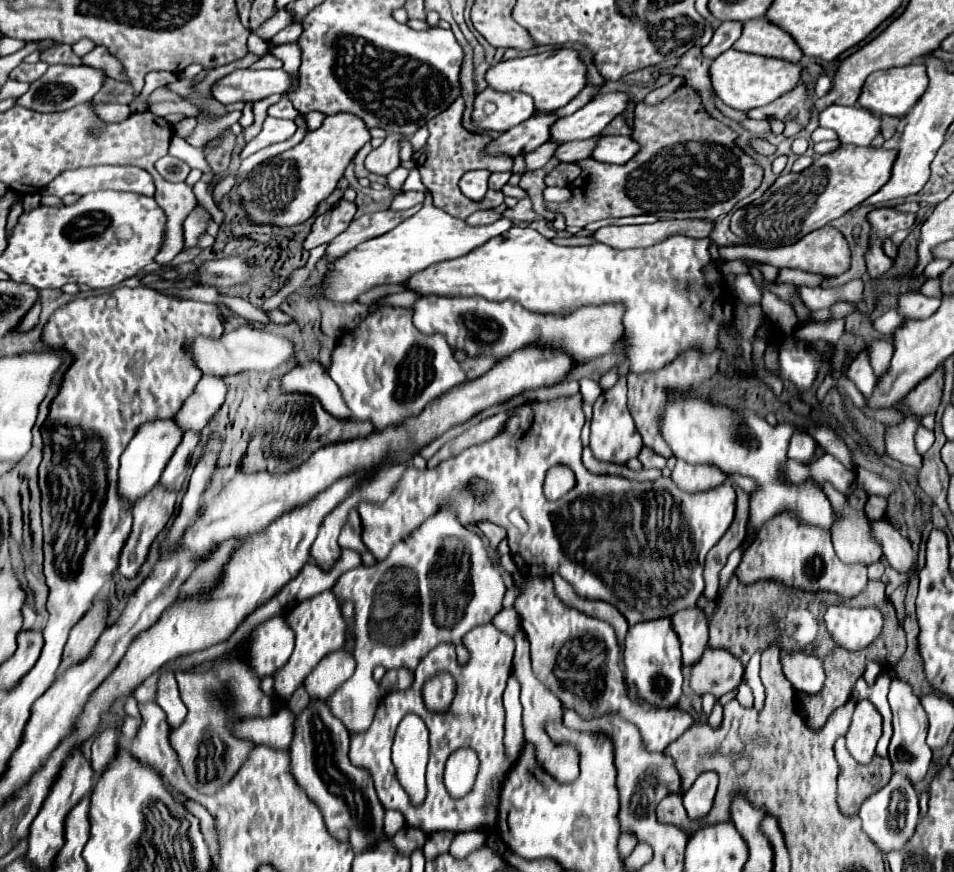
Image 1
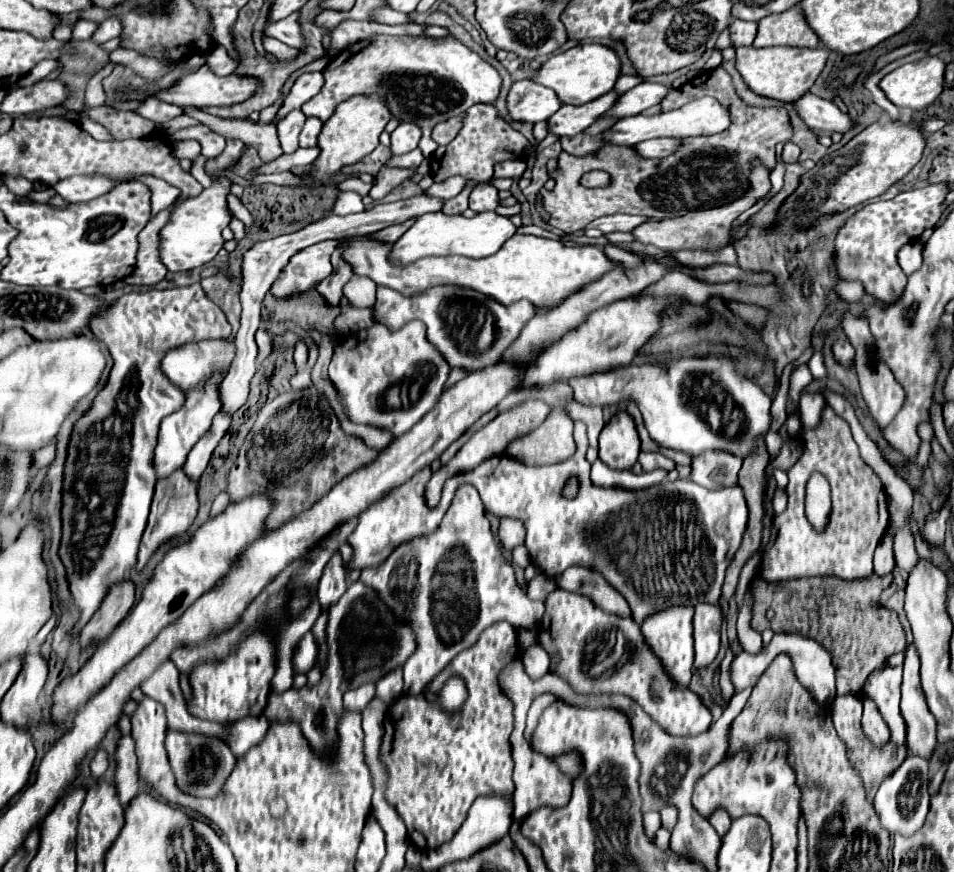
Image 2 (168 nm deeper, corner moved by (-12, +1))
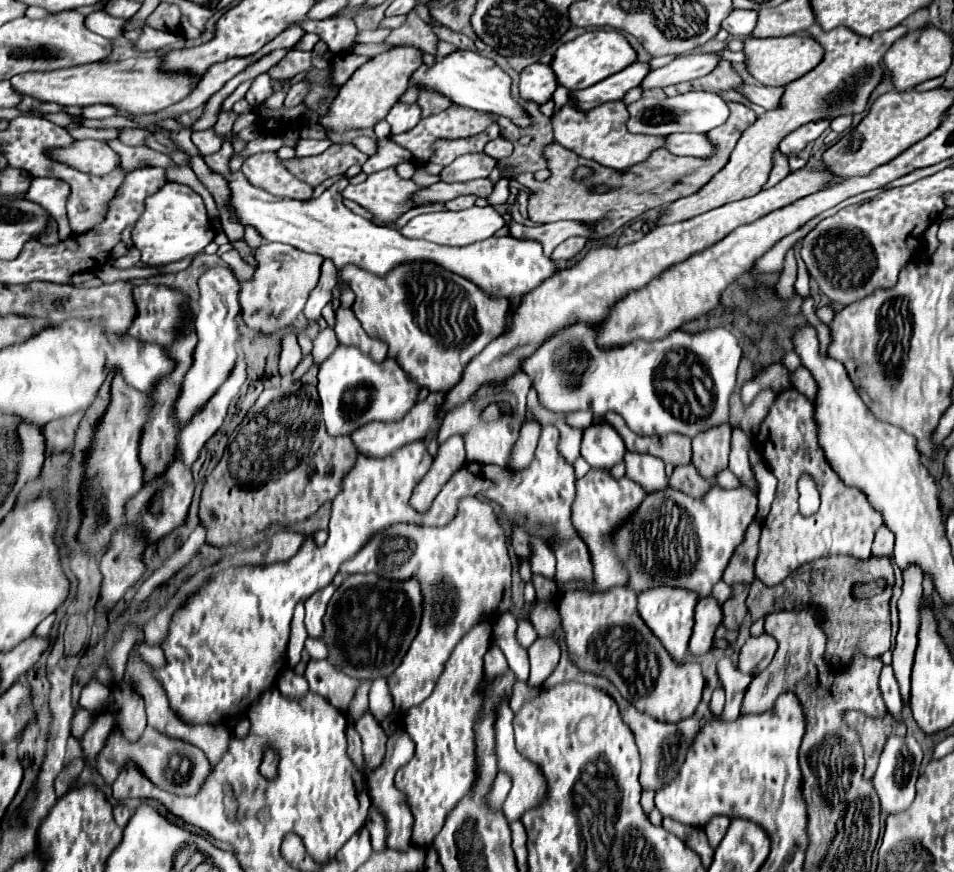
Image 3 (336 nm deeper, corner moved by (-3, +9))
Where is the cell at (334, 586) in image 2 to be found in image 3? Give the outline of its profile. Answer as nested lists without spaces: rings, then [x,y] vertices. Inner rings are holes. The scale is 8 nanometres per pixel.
[[[328,584],[324,588],[320,588],[318,592],[314,592],[308,600],[306,600],[306,630],[308,630],[308,636],[312,638],[320,638],[322,634],[322,616],[324,616],[324,610],[326,610],[326,604],[328,600],[332,598],[334,594],[334,584]]]

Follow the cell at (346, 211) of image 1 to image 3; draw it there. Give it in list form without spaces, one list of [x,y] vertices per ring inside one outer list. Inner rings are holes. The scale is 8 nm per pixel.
[[[262,244],[254,258],[258,262],[258,268],[252,276],[252,280],[242,282],[240,290],[240,304],[244,310],[244,322],[254,328],[262,330],[266,334],[272,334],[288,324],[292,324],[298,314],[304,310],[310,290],[316,286],[320,276],[320,266],[324,258],[320,254],[308,254],[288,244]]]

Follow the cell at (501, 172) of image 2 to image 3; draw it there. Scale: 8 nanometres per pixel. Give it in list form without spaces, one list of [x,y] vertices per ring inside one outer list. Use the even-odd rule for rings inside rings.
[[[496,138],[496,140],[492,140],[492,142],[488,142],[488,146],[484,148],[484,152],[488,154],[488,156],[492,156],[492,158],[496,158],[496,160],[504,160],[504,158],[508,158],[510,154],[512,154],[512,144],[506,140],[506,138]]]

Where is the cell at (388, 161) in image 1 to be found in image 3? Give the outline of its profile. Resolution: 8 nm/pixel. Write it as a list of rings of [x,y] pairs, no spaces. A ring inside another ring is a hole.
[[[394,104],[394,108],[388,112],[386,122],[392,128],[392,134],[402,134],[412,130],[420,122],[420,106],[418,104]]]

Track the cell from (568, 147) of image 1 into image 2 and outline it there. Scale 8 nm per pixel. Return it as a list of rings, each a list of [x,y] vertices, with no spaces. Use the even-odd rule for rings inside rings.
[[[699,98],[683,108],[671,110],[671,112],[659,112],[653,116],[637,114],[631,118],[619,120],[613,128],[605,130],[605,138],[611,144],[625,144],[625,146],[635,146],[637,142],[651,140],[651,138],[691,138],[691,136],[711,136],[711,134],[721,134],[731,126],[731,116],[729,110],[725,110],[715,98]]]

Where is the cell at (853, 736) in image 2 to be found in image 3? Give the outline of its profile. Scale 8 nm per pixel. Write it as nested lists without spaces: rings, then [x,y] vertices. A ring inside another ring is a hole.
[[[850,710],[844,712],[844,722],[856,730],[860,744],[864,748],[864,760],[866,760],[866,768],[864,768],[864,780],[870,780],[876,766],[878,766],[878,756],[884,750],[886,740],[896,734],[896,730],[902,732],[902,726],[898,722],[892,722],[892,718],[864,718],[864,714]]]

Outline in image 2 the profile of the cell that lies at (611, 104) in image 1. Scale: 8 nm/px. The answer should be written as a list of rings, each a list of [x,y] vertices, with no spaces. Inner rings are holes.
[[[643,82],[643,84],[635,86],[635,88],[631,88],[631,90],[627,90],[625,94],[621,94],[617,104],[605,116],[627,118],[627,116],[641,114],[649,106],[659,104],[665,98],[665,94],[669,94],[669,90],[671,90],[671,86],[667,86],[667,84]]]

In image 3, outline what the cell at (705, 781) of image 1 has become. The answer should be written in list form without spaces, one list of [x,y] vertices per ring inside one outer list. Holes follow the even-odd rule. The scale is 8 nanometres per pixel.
[[[714,816],[714,818],[704,826],[704,832],[706,832],[708,842],[710,842],[712,848],[716,848],[716,846],[720,844],[720,840],[724,838],[728,824],[730,824],[730,818],[728,818],[728,816]]]

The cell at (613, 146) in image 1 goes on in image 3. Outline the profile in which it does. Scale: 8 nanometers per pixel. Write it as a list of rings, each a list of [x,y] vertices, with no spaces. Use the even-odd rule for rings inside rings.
[[[680,132],[664,136],[664,148],[678,156],[698,156],[698,158],[706,158],[714,150],[706,134],[680,134]]]

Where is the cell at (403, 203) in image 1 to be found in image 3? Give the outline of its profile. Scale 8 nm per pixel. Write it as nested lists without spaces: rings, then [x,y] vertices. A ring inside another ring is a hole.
[[[484,152],[480,154],[466,154],[456,158],[450,166],[440,172],[442,182],[470,182],[478,178],[488,178],[496,160],[488,158]]]

